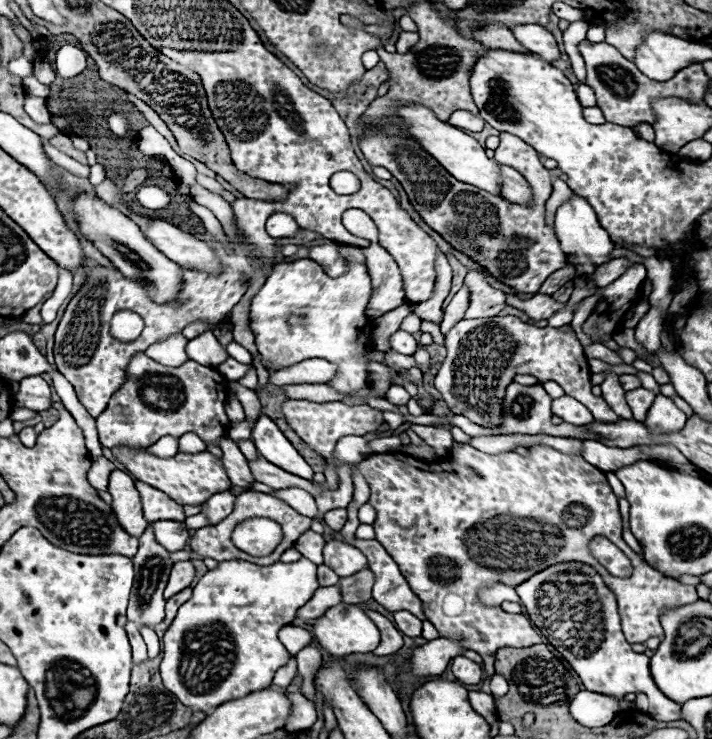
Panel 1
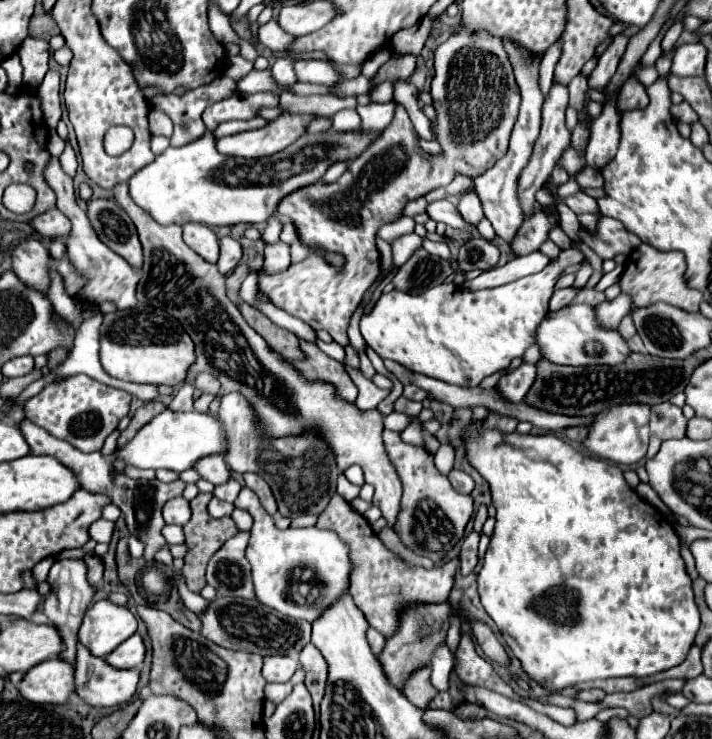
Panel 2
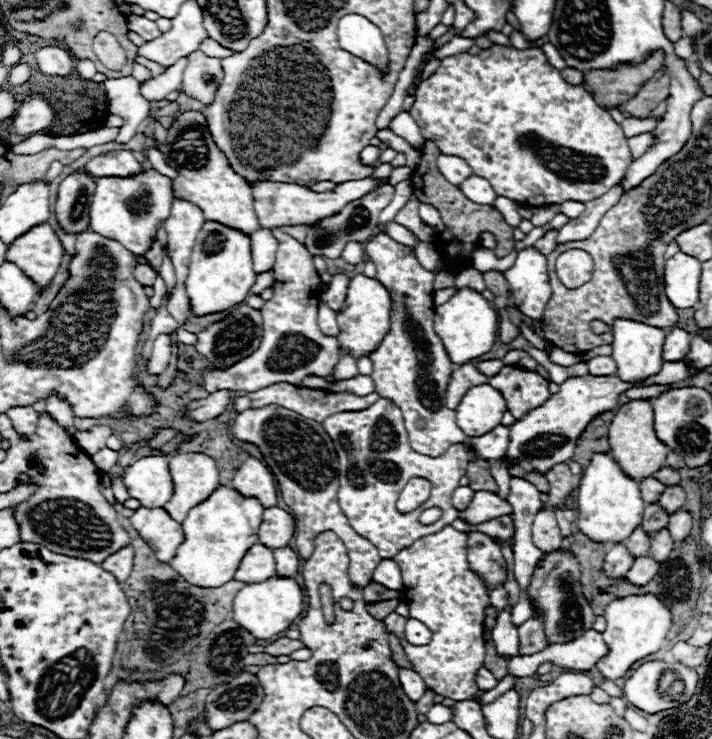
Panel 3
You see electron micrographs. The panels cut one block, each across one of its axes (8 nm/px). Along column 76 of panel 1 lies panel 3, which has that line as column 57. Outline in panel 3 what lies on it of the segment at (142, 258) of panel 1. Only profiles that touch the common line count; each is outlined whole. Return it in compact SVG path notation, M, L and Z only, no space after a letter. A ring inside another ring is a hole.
M74 172L62 180L56 200L56 220L68 234L82 234L88 230L90 202L96 182L84 172Z

